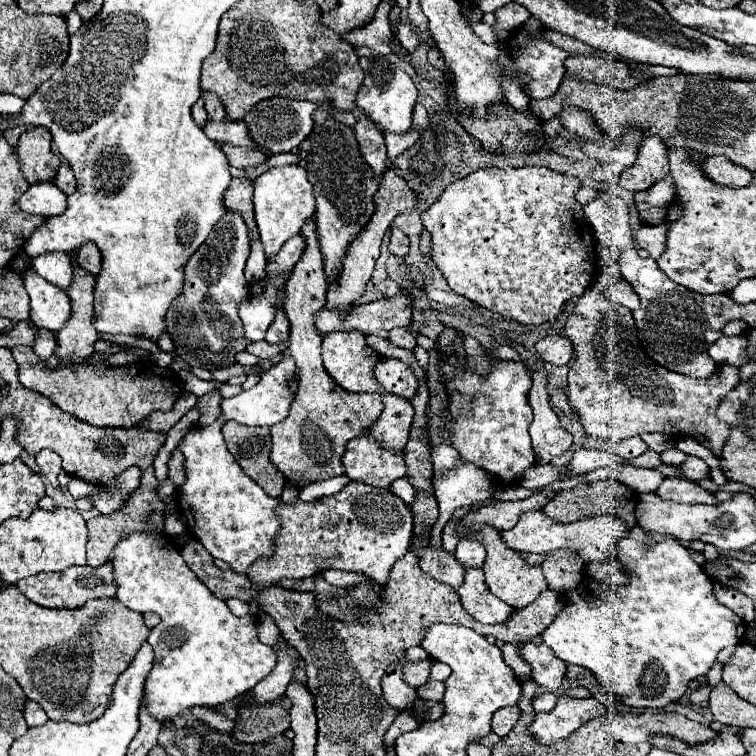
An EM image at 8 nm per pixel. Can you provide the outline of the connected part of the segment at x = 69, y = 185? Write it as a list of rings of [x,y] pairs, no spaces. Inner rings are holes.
[[[61,164],[61,166],[59,166],[57,176],[55,176],[55,184],[57,184],[65,194],[73,194],[73,192],[75,192],[75,176],[73,176],[71,166],[67,166],[67,164]]]

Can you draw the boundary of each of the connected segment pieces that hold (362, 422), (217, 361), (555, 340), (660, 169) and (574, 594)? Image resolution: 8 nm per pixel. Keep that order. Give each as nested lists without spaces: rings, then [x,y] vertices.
[[[315,216],[303,224],[301,236],[307,242],[307,250],[303,252],[303,258],[295,264],[291,278],[287,280],[285,286],[285,310],[291,322],[289,352],[299,370],[299,388],[287,420],[271,426],[271,438],[273,438],[271,462],[285,474],[287,482],[295,488],[301,488],[309,482],[341,476],[343,474],[341,458],[347,450],[347,442],[363,436],[363,432],[383,412],[381,394],[347,392],[323,368],[321,336],[315,330],[313,314],[321,306],[325,306],[327,280],[323,272],[323,258],[319,252]]]
[[[227,212],[225,218],[221,218],[207,240],[199,246],[199,250],[189,258],[185,266],[185,282],[179,298],[171,304],[167,310],[167,332],[173,340],[175,352],[189,364],[189,366],[199,366],[205,370],[215,370],[215,368],[227,368],[233,366],[235,354],[245,352],[251,342],[247,342],[247,336],[243,334],[243,324],[239,318],[239,302],[249,294],[249,284],[243,276],[245,260],[249,258],[249,238],[247,238],[247,226],[241,220],[239,214]]]
[[[551,332],[545,338],[541,338],[535,344],[535,350],[545,362],[553,366],[565,366],[573,358],[573,342],[565,334],[557,334],[557,332]]]
[[[651,136],[641,142],[637,162],[621,172],[619,184],[631,192],[643,192],[665,176],[669,176],[667,146],[663,146],[659,136]]]
[[[631,528],[629,536],[619,540],[613,554],[613,558],[623,566],[629,582],[611,588],[605,582],[595,578],[589,580],[589,576],[585,576],[579,586],[565,594],[567,606],[555,614],[551,626],[543,632],[543,642],[561,660],[591,670],[601,684],[627,706],[663,708],[677,702],[693,678],[709,672],[719,650],[743,642],[747,622],[715,598],[713,582],[703,568],[691,560],[687,548],[681,546],[677,538],[663,538],[661,542],[651,544],[649,538],[651,536],[643,528]]]

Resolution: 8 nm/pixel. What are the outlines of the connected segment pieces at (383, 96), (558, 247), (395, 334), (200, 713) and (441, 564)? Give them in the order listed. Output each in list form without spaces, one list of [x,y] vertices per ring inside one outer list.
[[[361,58],[361,68],[365,72],[365,80],[357,92],[355,104],[365,112],[365,116],[383,132],[391,134],[407,134],[411,130],[411,114],[417,102],[417,88],[413,80],[387,58]]]
[[[531,166],[485,168],[447,186],[439,200],[421,214],[421,220],[431,232],[431,258],[451,290],[523,324],[555,320],[563,304],[579,298],[595,278],[595,238],[583,216],[583,206],[575,202],[579,186],[577,178]]]
[[[393,328],[389,332],[389,338],[387,340],[391,340],[391,344],[395,344],[399,348],[405,348],[405,350],[413,350],[417,346],[415,336],[407,328]]]
[[[193,708],[193,712],[197,714],[199,720],[203,720],[205,724],[209,724],[211,728],[221,730],[221,732],[231,732],[233,726],[235,726],[229,718],[225,718],[225,716],[219,714],[219,712],[213,712],[213,710],[209,710],[209,708]]]
[[[429,544],[423,548],[417,548],[415,552],[421,552],[421,568],[425,570],[425,574],[429,574],[431,578],[449,584],[449,586],[461,586],[463,584],[463,566],[459,566],[459,562],[453,558],[453,554],[447,554],[443,548],[433,550]]]

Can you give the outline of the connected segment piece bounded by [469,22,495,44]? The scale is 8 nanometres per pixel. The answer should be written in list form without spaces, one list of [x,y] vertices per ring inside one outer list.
[[[469,22],[469,26],[473,28],[473,32],[483,40],[483,42],[495,42],[495,34],[493,34],[493,30],[491,30],[491,26],[487,26],[485,22],[477,22],[477,24],[471,24]]]

